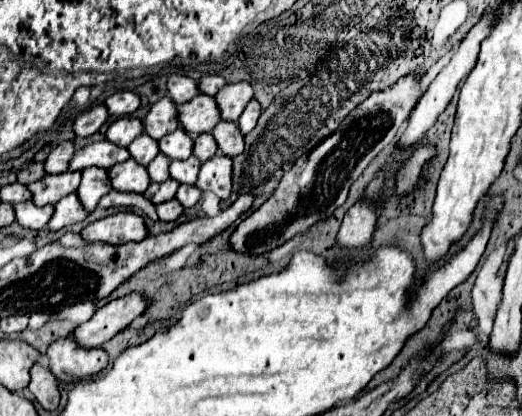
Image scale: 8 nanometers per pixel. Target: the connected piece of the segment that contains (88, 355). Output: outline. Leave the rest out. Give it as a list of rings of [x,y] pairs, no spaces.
[[[58,339],[48,347],[48,369],[60,383],[88,381],[108,367],[104,349],[84,349],[72,339]]]

